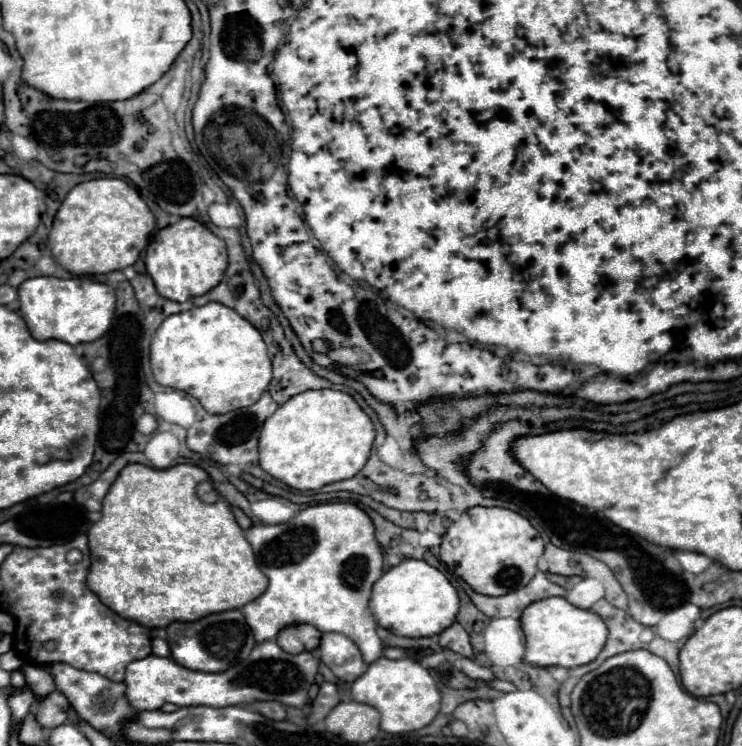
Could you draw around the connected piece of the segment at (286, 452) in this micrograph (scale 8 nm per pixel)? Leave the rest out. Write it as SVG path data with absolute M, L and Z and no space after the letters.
M336 389L302 391L292 399L288 399L284 405L280 405L276 413L264 421L262 433L260 433L260 447L258 447L260 467L266 473L270 473L274 479L286 483L292 489L316 491L328 483L354 477L366 465L374 437L376 433L374 433L372 419L362 411L362 407L354 401L352 395Z

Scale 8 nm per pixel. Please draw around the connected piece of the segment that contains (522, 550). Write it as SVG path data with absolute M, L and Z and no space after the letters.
M472 507L454 521L442 537L440 543L440 560L456 575L460 575L476 593L482 595L506 595L530 583L534 573L538 571L536 563L544 553L544 541L540 533L530 525L526 517L516 511L502 507Z

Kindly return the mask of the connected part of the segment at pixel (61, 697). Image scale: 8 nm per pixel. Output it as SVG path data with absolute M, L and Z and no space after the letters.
M60 691L50 693L46 699L40 699L34 705L36 719L46 729L54 729L54 727L62 725L68 719L68 709L70 709L70 703L68 703L66 695Z

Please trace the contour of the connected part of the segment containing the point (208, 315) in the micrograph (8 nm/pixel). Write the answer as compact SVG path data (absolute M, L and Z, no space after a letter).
M206 303L166 317L150 345L150 365L160 385L196 397L208 413L250 407L260 399L272 379L272 365L262 335L222 303Z

